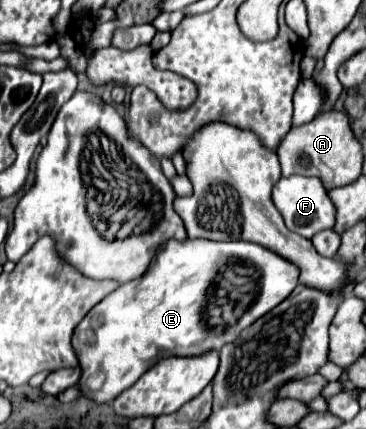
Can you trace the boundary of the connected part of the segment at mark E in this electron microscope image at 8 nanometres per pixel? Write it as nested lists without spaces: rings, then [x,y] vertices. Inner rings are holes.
[[[166,241],[140,279],[114,289],[94,305],[74,329],[72,347],[82,369],[78,381],[82,395],[98,405],[110,403],[132,387],[158,357],[198,357],[212,349],[220,351],[222,345],[234,341],[242,329],[282,303],[298,285],[298,273],[298,267],[290,261],[248,241]],[[224,269],[236,269],[244,281],[254,281],[256,277],[256,297],[252,297],[248,309],[236,317],[236,325],[212,329],[212,325],[208,325],[208,305],[212,305],[212,297],[216,297],[216,285],[220,285],[220,273],[224,273]],[[96,371],[104,371],[106,381],[100,391],[88,393],[84,381]]]

